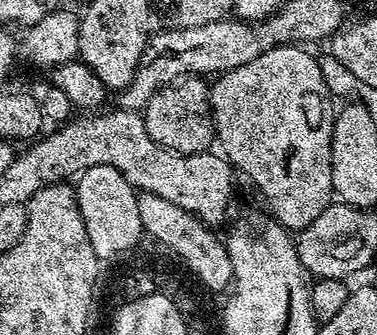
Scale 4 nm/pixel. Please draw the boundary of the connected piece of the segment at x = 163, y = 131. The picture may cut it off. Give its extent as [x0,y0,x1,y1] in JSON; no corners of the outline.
[141,76,215,154]

